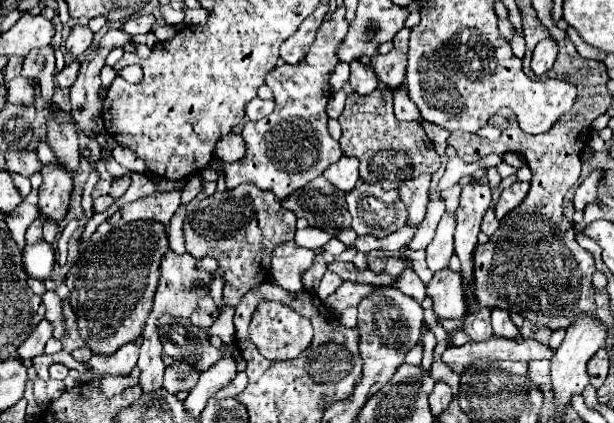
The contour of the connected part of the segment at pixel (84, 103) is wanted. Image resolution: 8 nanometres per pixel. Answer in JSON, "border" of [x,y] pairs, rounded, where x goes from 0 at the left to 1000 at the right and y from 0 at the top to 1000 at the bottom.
{"border":[[[181,69],[171,78],[171,87],[164,92],[161,111],[155,121],[148,121],[135,144],[132,144],[132,168],[129,168],[129,182],[125,191],[119,196],[116,206],[116,277],[122,281],[122,291],[129,296],[129,305],[135,310],[135,319],[142,329],[158,329],[161,324],[161,305],[168,300],[168,225],[161,220],[164,210],[164,191],[161,191],[161,168],[164,158],[171,154],[171,135],[178,130],[181,116],[187,111],[200,111],[204,102],[213,97],[213,83],[194,73],[194,69]]]}

